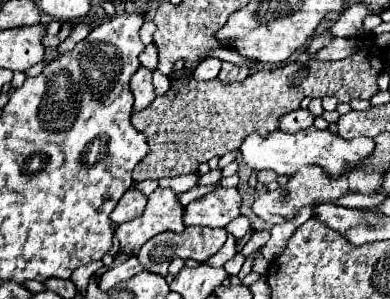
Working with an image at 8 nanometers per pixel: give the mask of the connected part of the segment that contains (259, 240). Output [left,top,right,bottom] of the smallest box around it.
[241,230,269,258]

